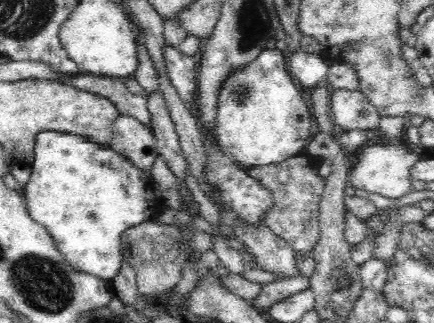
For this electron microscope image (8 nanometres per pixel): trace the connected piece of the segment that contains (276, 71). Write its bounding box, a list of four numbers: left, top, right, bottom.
[217,48,311,168]

